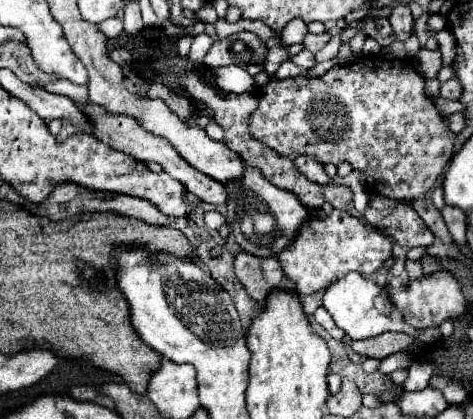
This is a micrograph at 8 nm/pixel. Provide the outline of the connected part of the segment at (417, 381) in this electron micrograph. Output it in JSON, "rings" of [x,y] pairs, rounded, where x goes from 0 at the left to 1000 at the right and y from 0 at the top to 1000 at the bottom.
{"rings":[[[875,866],[875,871],[863,881],[863,905],[858,905],[858,914],[854,914],[854,928],[858,928],[858,933],[901,928],[913,890],[918,890],[918,876],[913,876],[909,866]]]}

